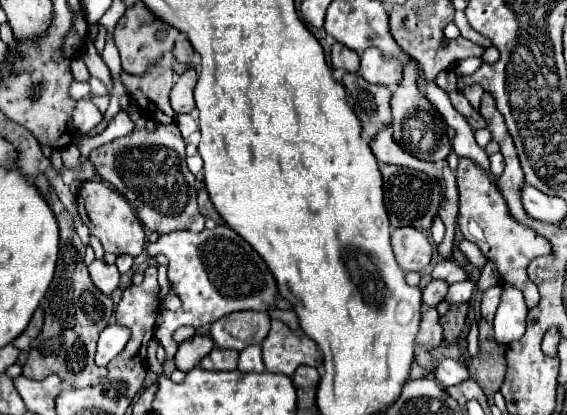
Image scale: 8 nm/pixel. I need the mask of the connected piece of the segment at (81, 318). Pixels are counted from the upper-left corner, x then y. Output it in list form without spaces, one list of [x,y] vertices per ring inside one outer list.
[[[33,177],[33,183],[39,187],[41,195],[49,201],[59,221],[61,243],[59,243],[59,261],[57,261],[53,283],[41,301],[45,323],[39,337],[31,341],[31,349],[23,365],[23,375],[29,379],[45,379],[51,373],[55,373],[71,387],[93,387],[93,385],[99,385],[103,377],[107,375],[105,369],[95,367],[93,357],[95,357],[97,337],[103,331],[103,327],[109,325],[109,319],[113,313],[113,301],[111,297],[103,295],[89,279],[87,265],[83,261],[85,245],[75,233],[69,211],[63,207],[63,203],[59,201],[51,185],[47,185],[47,177]]]

